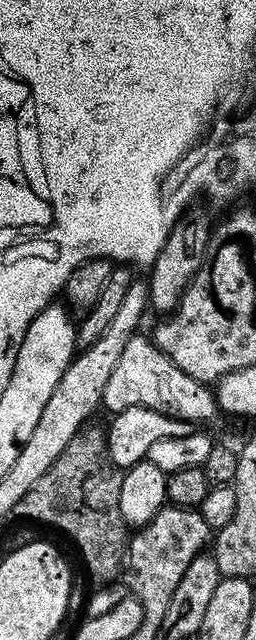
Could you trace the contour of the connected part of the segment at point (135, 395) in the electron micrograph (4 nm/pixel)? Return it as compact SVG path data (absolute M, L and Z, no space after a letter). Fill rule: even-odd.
M142 333L134 334L132 339L128 341L127 346L124 347L124 352L120 355L120 360L116 363L116 368L112 371L107 386L104 387L104 395L102 396L103 408L107 408L109 410L108 413L113 415L122 410L127 410L128 407L144 406L150 410L158 410L161 414L168 415L169 418L188 421L192 425L206 423L214 420L217 416L219 417L220 410L215 392L205 382L192 379L190 375L185 375L160 351L149 336L144 337L143 335Z

